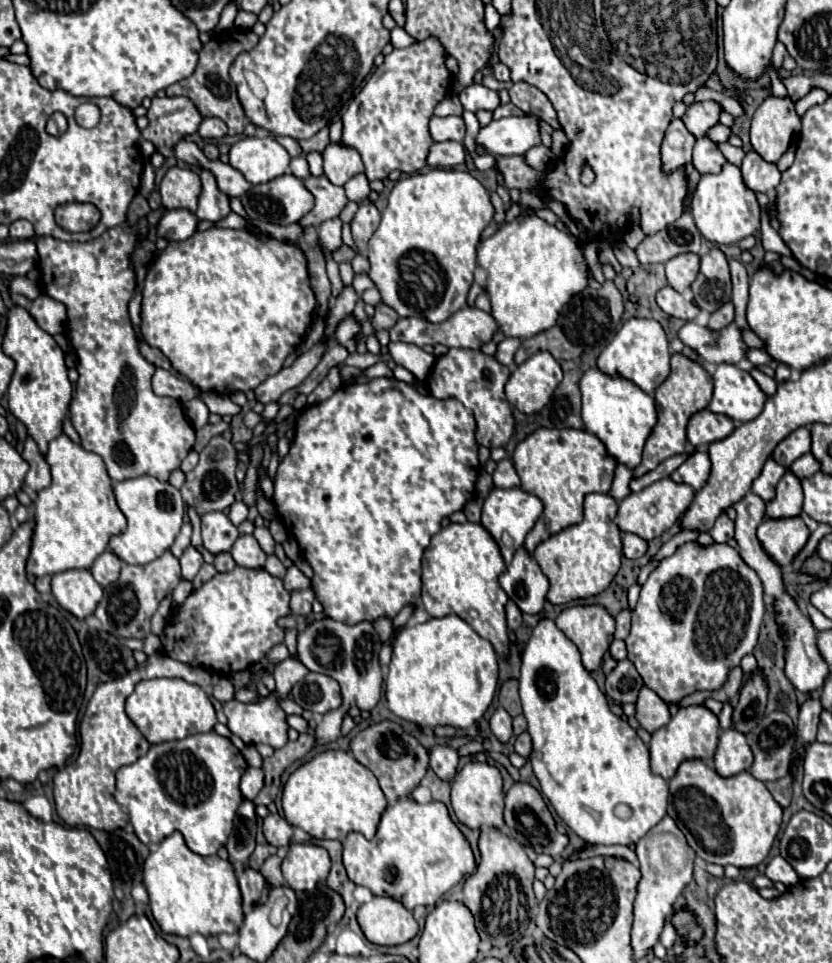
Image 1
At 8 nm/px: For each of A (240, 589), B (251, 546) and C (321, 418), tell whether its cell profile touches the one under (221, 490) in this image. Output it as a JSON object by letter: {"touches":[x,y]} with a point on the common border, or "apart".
{"A":"apart","B":"apart","C":"apart"}

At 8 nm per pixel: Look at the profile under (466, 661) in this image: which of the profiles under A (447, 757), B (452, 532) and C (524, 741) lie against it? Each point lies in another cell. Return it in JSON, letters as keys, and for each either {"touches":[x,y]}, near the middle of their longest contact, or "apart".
{"A":"apart","B":{"touches":[471,628]},"C":"apart"}

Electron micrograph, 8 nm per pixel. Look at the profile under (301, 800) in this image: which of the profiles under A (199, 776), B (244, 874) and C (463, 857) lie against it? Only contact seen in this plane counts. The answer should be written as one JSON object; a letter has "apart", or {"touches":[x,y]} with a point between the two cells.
{"A":"apart","B":"apart","C":{"touches":[362,834]}}

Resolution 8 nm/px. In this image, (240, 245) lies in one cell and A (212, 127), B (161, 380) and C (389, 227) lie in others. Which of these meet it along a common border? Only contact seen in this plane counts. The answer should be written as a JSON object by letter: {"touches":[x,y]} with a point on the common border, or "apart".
{"A":"apart","B":{"touches":[191,383]},"C":"apart"}

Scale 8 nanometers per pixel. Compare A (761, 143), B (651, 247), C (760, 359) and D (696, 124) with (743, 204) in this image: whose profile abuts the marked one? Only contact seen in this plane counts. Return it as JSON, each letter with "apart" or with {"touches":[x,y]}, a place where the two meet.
{"A":"apart","B":{"touches":[696,225]},"C":"apart","D":"apart"}

